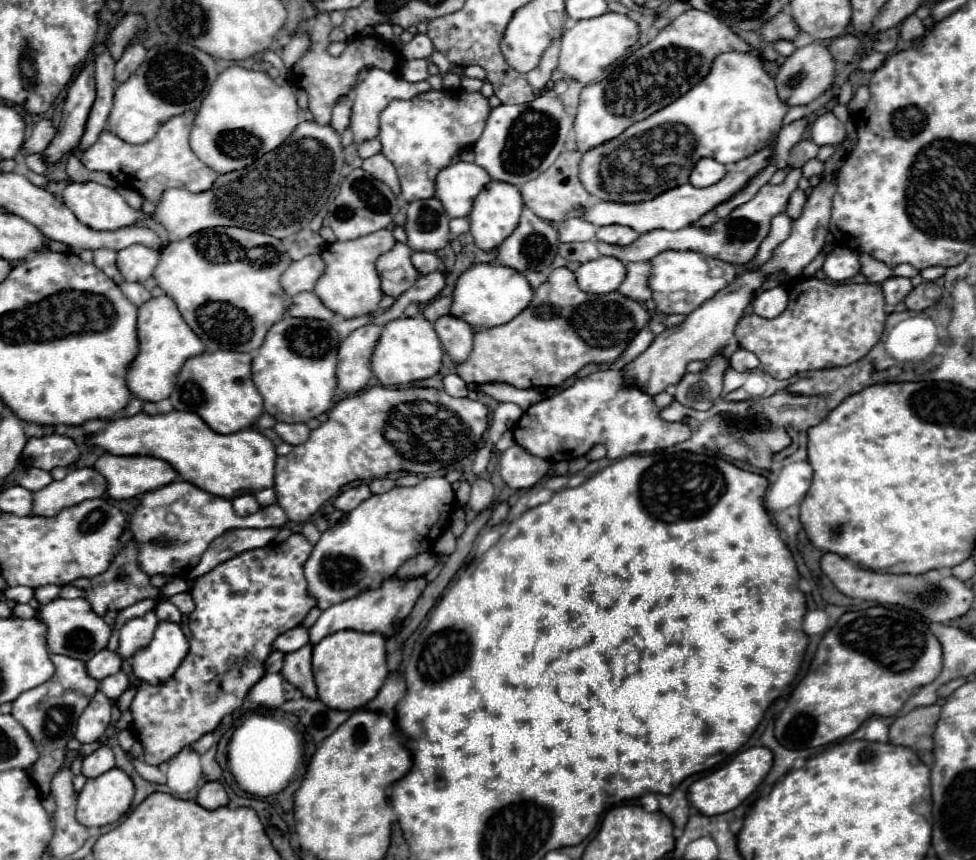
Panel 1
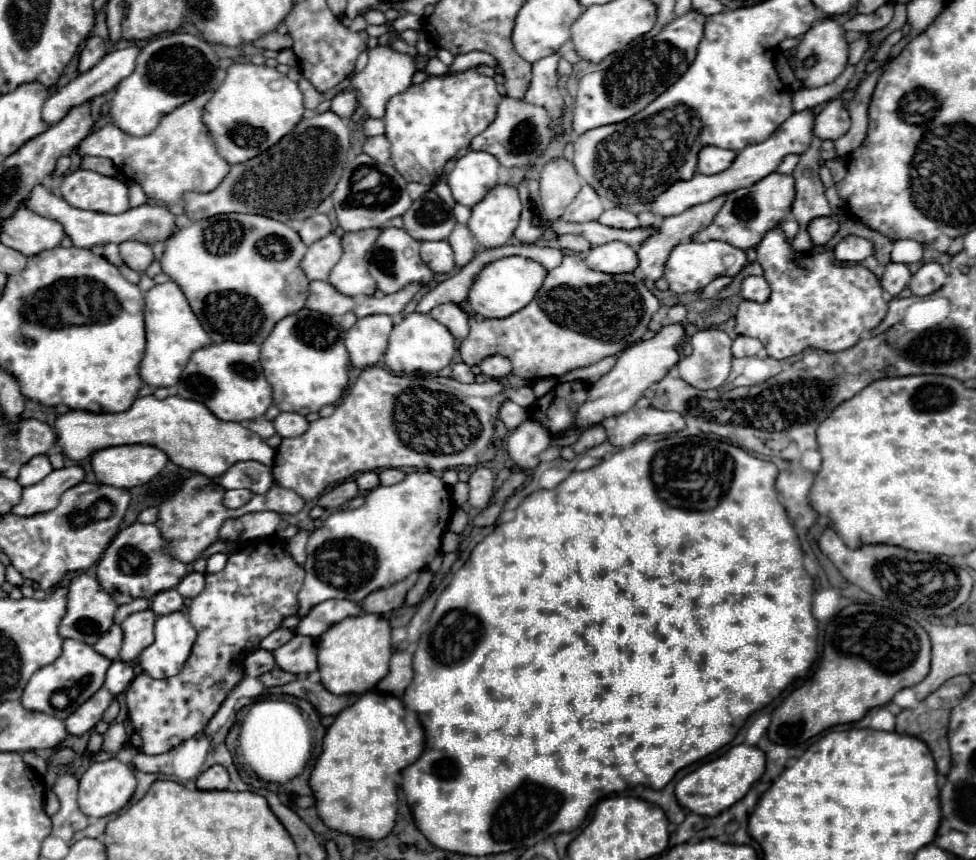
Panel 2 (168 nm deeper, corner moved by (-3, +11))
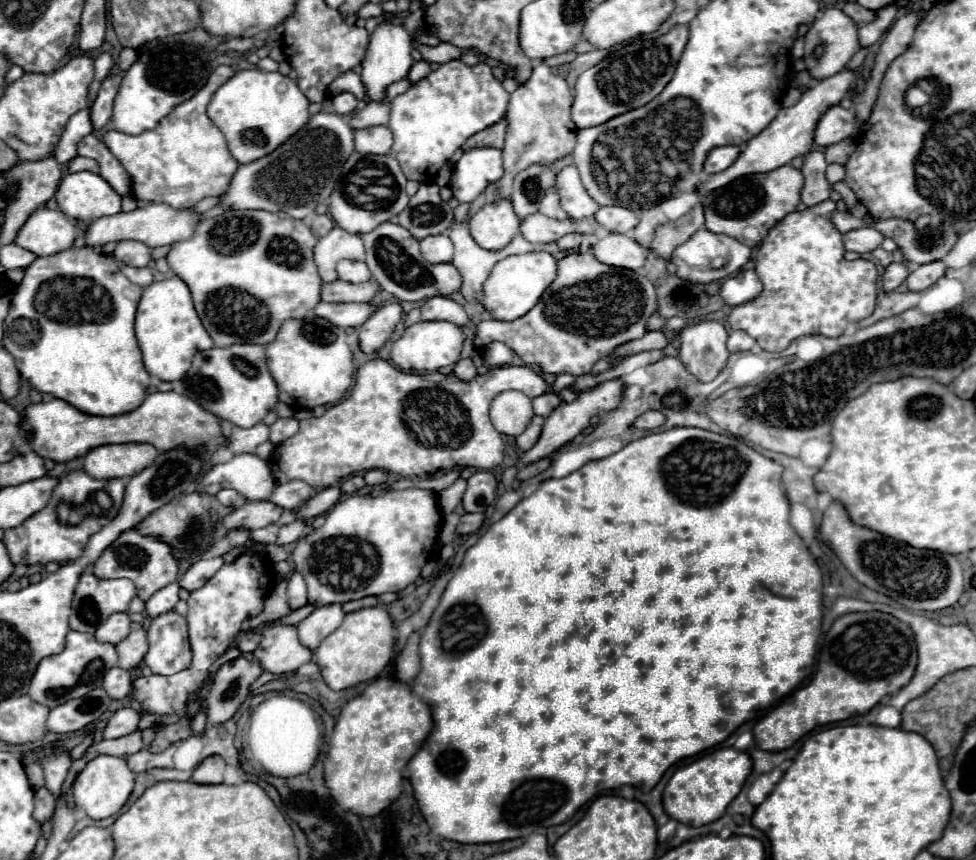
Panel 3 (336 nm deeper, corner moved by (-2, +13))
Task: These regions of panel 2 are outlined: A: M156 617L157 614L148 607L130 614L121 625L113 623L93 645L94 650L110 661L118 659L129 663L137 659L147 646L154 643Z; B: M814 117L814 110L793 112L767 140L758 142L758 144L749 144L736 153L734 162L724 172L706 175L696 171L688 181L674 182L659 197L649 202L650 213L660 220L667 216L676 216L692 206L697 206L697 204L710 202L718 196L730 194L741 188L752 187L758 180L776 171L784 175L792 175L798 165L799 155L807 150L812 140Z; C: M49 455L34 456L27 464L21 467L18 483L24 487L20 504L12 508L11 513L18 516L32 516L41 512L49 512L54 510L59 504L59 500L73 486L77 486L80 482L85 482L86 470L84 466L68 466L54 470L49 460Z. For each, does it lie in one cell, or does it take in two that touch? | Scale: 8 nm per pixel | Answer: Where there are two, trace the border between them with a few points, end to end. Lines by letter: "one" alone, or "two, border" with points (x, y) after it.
A: two, border (121, 625), (122, 641), (118, 658)
B: two, border (798, 155), (788, 153), (777, 165), (777, 170)
C: two, border (53, 470), (35, 483), (24, 487)

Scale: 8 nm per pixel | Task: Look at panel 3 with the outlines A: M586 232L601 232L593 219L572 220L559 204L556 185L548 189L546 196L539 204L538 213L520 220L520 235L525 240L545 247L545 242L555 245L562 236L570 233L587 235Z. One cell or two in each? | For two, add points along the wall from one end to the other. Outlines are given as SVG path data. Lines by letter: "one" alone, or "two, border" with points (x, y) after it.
A: two, border (538, 213), (555, 219), (569, 219)

